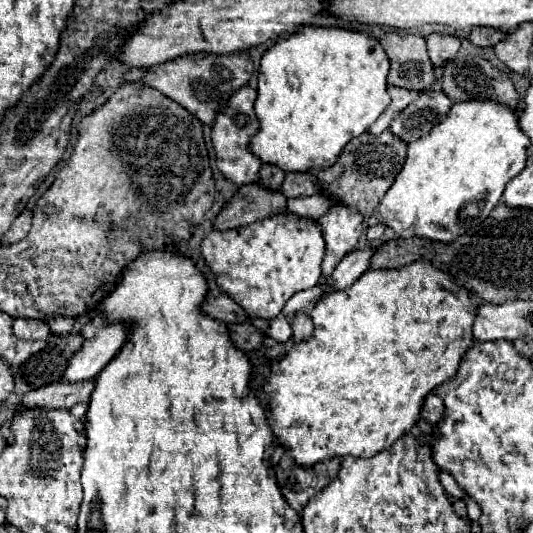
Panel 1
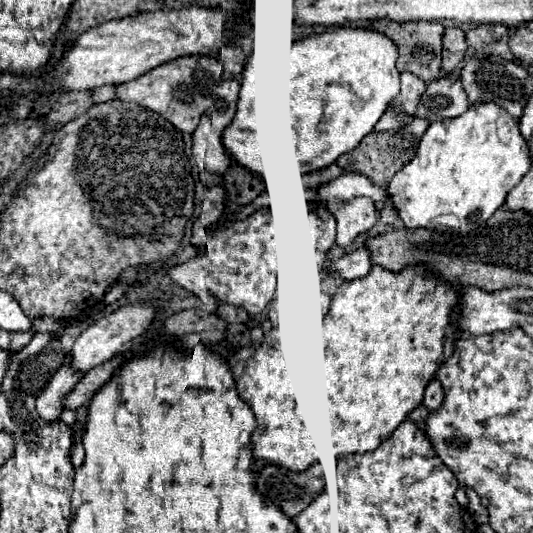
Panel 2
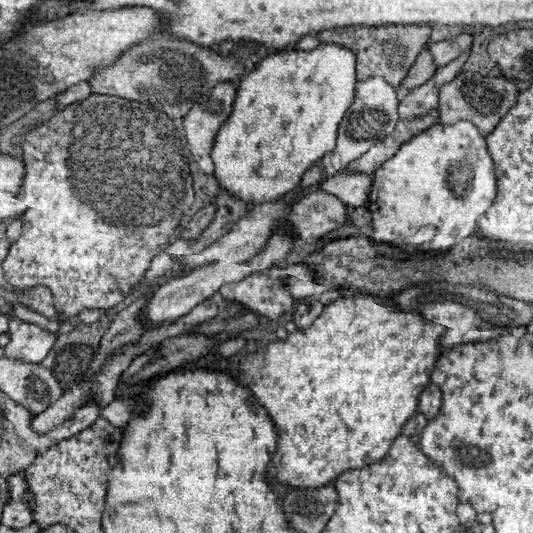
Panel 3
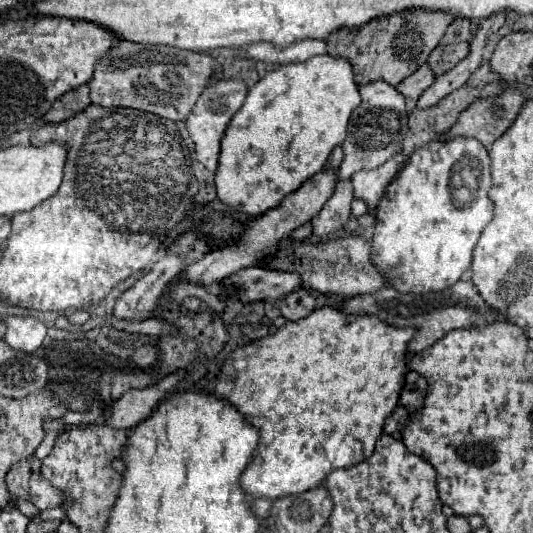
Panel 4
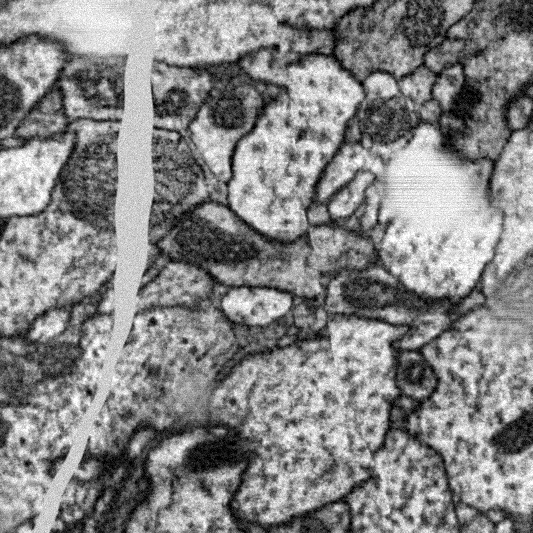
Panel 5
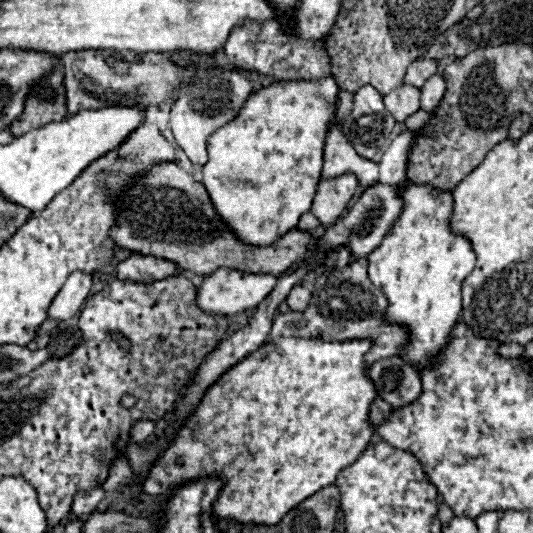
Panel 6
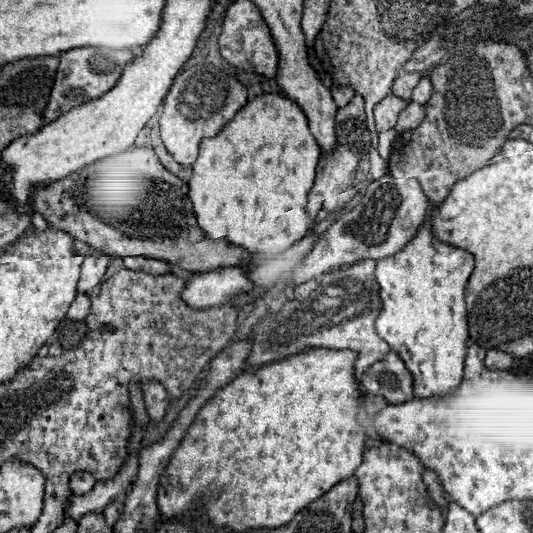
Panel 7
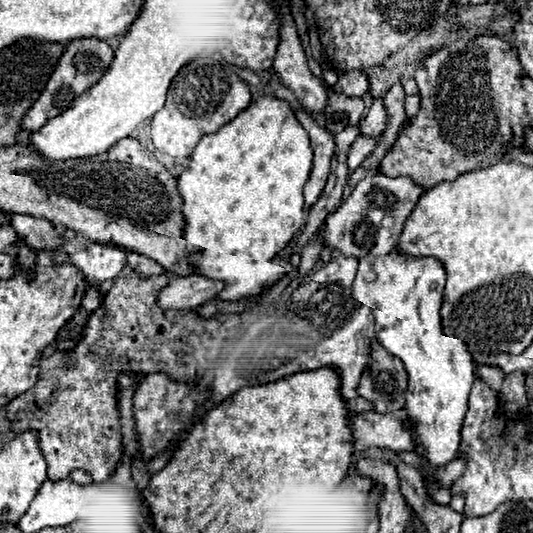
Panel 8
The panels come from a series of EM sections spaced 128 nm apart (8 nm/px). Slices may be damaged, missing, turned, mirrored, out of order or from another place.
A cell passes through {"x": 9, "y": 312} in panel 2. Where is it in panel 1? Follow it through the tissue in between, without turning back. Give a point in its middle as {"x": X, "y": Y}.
{"x": 59, "y": 325}

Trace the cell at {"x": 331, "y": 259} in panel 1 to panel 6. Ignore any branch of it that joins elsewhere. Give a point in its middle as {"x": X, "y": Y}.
{"x": 331, "y": 198}

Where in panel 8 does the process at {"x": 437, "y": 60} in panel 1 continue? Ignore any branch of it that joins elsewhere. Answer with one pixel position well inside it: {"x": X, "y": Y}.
{"x": 376, "y": 123}

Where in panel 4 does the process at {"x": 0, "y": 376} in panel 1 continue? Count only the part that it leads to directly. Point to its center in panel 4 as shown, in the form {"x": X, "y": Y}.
{"x": 25, "y": 334}

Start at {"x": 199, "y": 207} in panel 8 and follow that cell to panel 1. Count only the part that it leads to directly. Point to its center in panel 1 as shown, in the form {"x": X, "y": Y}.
{"x": 319, "y": 88}

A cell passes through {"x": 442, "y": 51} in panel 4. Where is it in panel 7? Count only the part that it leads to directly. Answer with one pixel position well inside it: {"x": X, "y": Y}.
{"x": 404, "y": 86}

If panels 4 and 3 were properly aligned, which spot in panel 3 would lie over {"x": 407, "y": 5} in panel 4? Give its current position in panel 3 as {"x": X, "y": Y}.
{"x": 396, "y": 2}

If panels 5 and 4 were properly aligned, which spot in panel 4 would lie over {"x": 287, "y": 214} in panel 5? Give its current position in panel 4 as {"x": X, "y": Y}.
{"x": 269, "y": 199}

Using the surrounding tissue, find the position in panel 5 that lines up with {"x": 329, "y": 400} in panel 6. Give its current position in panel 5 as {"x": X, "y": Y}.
{"x": 342, "y": 414}

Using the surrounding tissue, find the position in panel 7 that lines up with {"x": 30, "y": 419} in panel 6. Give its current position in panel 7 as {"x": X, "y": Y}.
{"x": 38, "y": 417}

